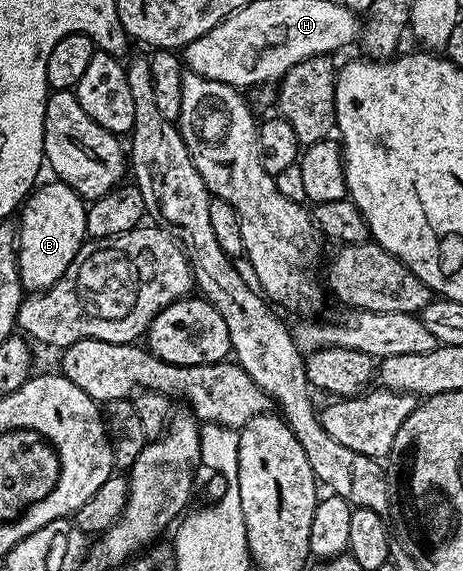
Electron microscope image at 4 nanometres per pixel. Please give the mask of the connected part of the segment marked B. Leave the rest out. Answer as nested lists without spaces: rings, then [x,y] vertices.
[[[59,182],[51,183],[41,183],[25,199],[18,212],[20,220],[18,219],[16,261],[20,271],[20,284],[28,294],[44,292],[54,286],[54,282],[66,274],[66,266],[74,262],[74,254],[78,254],[80,245],[86,239],[88,210],[84,197],[79,196],[70,186]]]

